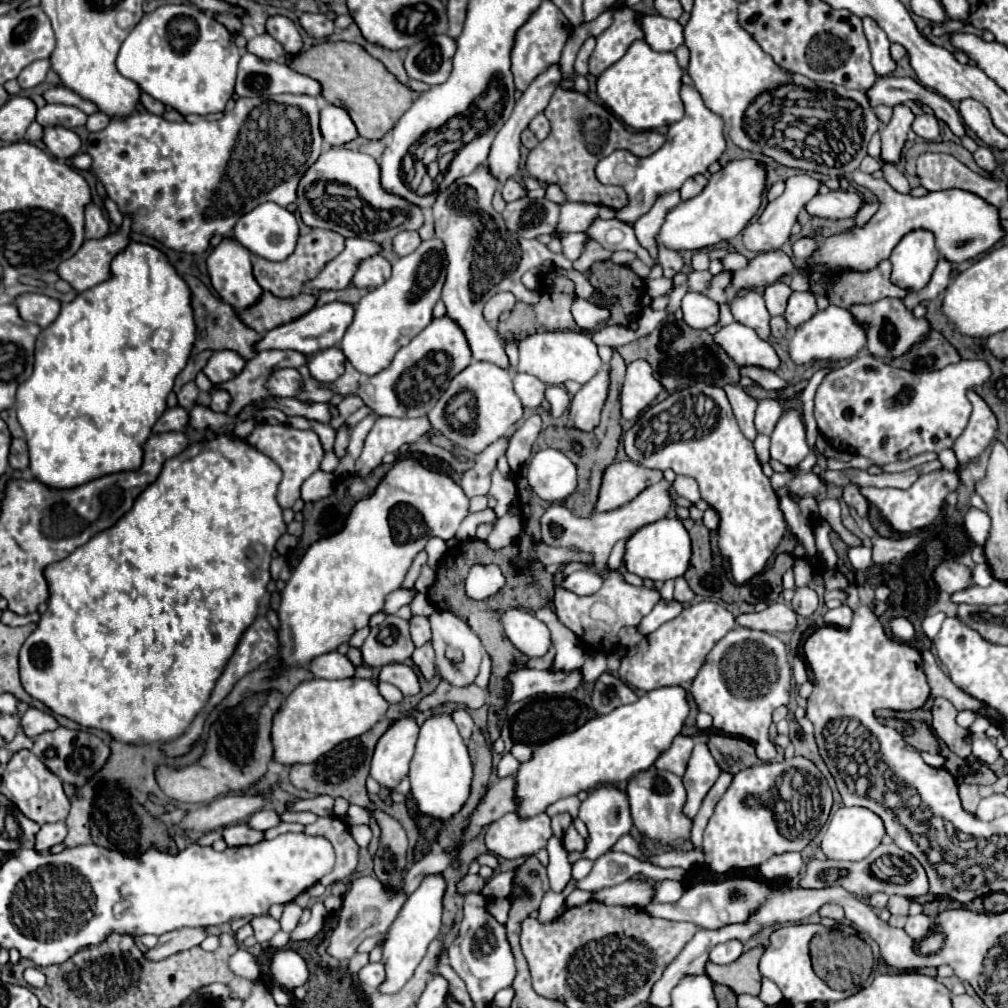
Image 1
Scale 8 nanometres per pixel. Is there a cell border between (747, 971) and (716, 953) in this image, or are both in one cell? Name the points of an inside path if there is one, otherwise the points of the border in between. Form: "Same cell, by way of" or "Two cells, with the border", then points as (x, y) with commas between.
Two cells, with the border (708, 961), (718, 965), (731, 964), (731, 962), (735, 962), (743, 954), (745, 948)

